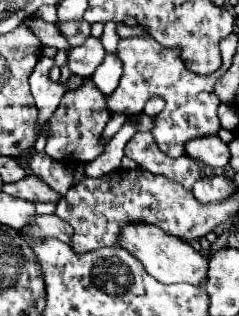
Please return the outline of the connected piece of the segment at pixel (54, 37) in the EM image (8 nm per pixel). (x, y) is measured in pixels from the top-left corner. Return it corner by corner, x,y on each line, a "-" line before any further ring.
31,16
27,22
29,22
29,26
33,26
33,30
37,30
37,34
39,34
39,38
41,38
43,46
53,46
53,48
65,50
65,52
71,50
67,38
63,36
63,32
59,30
57,24
45,22
45,20
37,18
37,16

